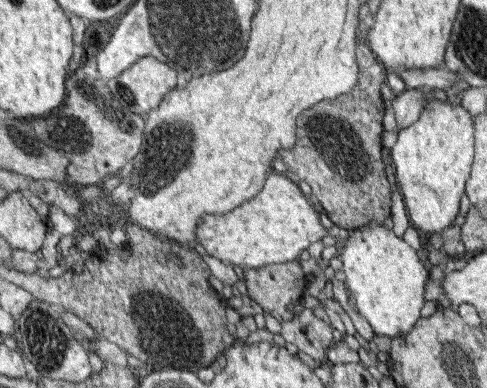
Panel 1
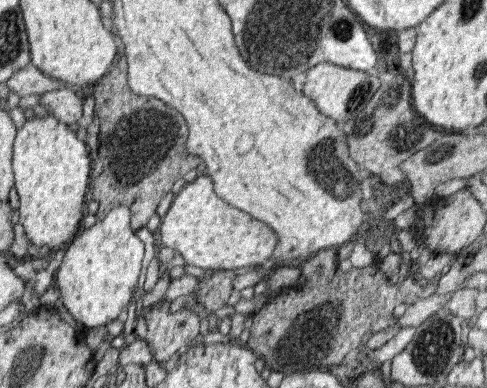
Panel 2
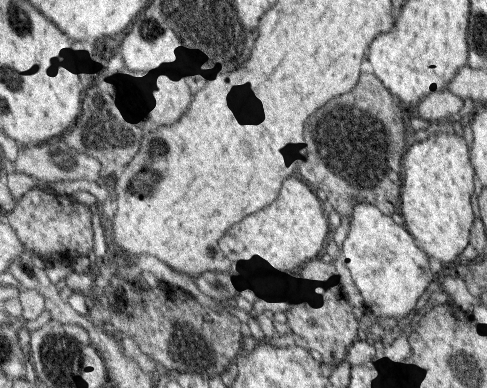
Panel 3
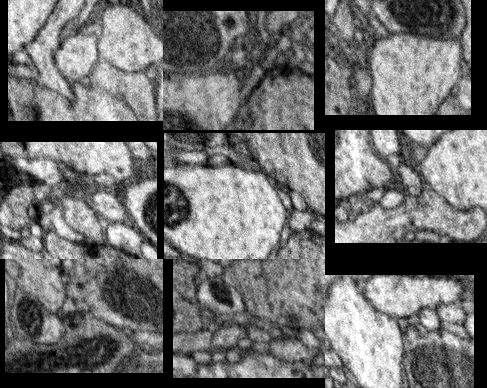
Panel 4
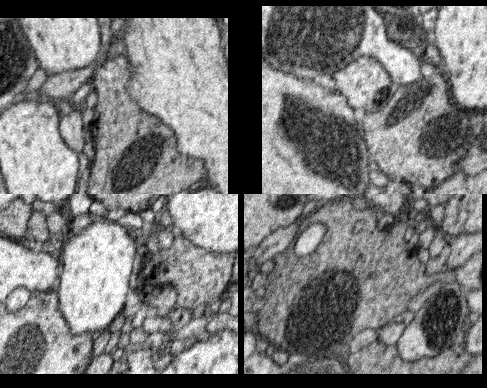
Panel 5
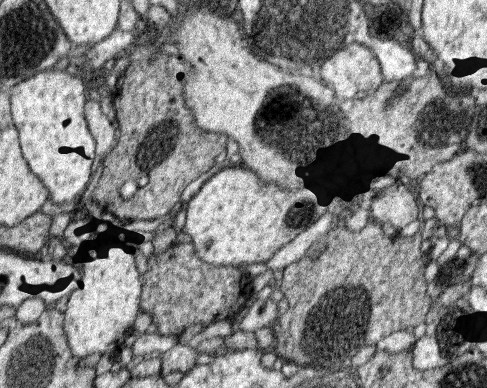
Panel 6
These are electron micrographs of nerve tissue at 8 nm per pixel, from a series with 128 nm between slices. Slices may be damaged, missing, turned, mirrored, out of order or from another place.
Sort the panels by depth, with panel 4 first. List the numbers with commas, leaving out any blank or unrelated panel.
4, 6, 5, 1, 2, 3

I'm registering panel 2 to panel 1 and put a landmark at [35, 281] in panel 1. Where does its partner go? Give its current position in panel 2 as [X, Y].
[451, 281]

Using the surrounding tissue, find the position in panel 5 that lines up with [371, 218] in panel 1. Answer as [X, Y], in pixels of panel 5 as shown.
[109, 204]

